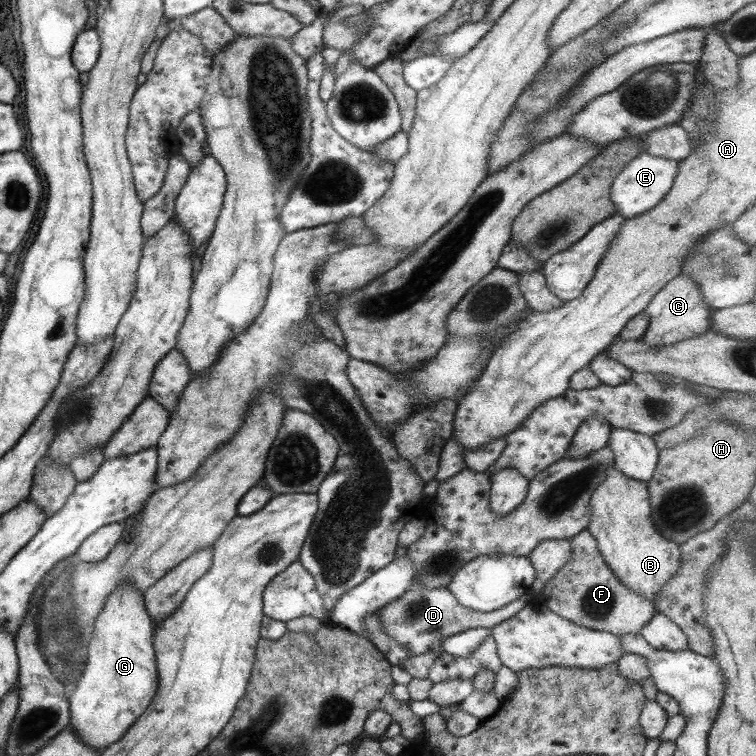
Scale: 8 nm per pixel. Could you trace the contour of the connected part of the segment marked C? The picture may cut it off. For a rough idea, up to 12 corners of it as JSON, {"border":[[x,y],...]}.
{"border":[[684,274],[644,311],[647,346],[701,336],[711,325],[700,289]]}

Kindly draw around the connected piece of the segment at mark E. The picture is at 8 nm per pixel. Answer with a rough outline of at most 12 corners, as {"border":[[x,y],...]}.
{"border":[[641,152],[611,183],[624,219],[669,192],[680,161]]}

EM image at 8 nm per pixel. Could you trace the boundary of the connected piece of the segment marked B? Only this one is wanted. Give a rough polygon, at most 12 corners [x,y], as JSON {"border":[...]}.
{"border":[[609,467],[586,530],[605,566],[654,605],[680,544],[653,527],[646,483]]}

